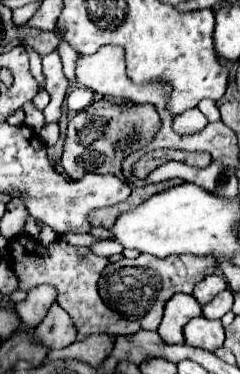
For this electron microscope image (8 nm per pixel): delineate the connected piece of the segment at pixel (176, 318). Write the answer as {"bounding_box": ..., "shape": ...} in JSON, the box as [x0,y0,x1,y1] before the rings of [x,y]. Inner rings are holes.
{"bounding_box":[158,293,202,345],"shape":[[[184,293],[172,295],[172,299],[164,307],[164,317],[158,327],[158,335],[162,335],[162,339],[170,345],[184,343],[182,329],[190,319],[198,315],[202,315],[202,309],[192,295],[184,295]]]}

